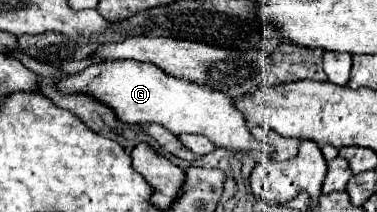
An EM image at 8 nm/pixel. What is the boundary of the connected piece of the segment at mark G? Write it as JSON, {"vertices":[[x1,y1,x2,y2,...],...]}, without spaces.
{"vertices":[[109,61,109,63,93,63,85,71,67,75,59,83,61,93,89,93,95,99,103,101,111,109,115,109,117,117,123,123,159,123,167,127,173,135,183,133,199,133,209,137,217,147,249,153,257,151,261,155,269,155,269,147,257,141,247,129,243,113,235,107,233,99,221,91,207,89,203,85,195,85,189,81,181,81,173,75,167,75,159,67,151,63,139,61]]}

